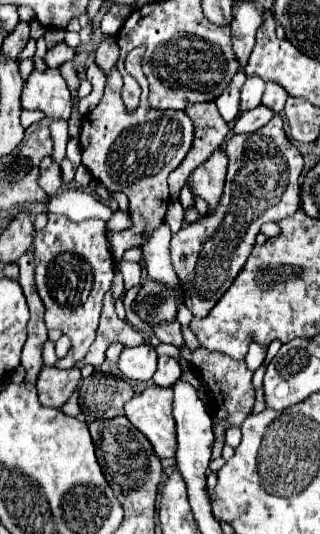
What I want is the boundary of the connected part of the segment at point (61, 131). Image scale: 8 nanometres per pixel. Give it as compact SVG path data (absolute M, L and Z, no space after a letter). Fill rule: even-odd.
M56 120L49 129L53 140L53 159L59 163L66 156L66 146L69 140L67 121Z

